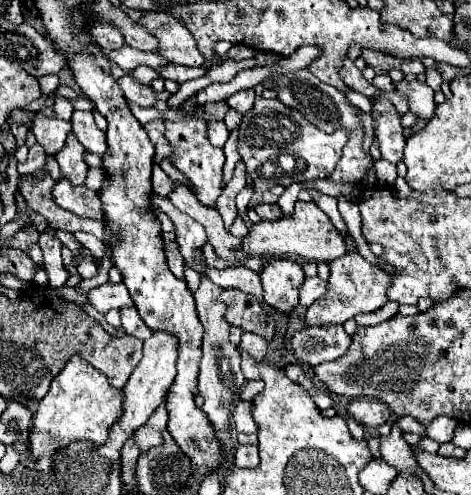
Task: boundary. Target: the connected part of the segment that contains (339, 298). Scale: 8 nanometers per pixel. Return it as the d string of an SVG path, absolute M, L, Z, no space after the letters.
M345 253L343 257L331 261L329 269L331 269L331 275L327 281L327 295L319 299L319 303L313 303L305 313L305 321L309 325L345 323L357 313L371 313L381 309L387 303L385 291L391 285L391 275L379 269L377 265L365 261L359 253Z

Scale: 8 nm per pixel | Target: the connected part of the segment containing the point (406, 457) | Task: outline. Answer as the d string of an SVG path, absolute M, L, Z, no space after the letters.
M393 425L391 435L379 437L379 453L381 459L385 459L389 465L393 465L399 473L417 473L421 467L413 459L411 447L403 441L403 433L399 425Z

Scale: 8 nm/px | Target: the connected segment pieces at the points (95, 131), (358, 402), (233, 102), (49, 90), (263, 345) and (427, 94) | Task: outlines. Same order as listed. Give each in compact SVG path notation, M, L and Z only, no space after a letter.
M73 111L71 115L73 123L73 133L79 139L79 143L97 155L105 155L107 143L105 143L105 133L95 125L93 113L91 111Z
M355 399L349 403L347 407L347 415L353 417L357 423L361 423L363 427L373 427L377 429L379 425L387 423L389 421L389 407L385 403L379 403L379 401L373 401L373 399Z
M255 89L237 91L235 95L231 95L227 99L227 103L229 103L229 107L233 107L239 113L247 113L253 107L253 103L255 103Z
M43 77L43 79L39 79L39 87L41 87L41 93L45 97L53 95L55 89L57 89L57 85L59 85L59 77Z
M243 333L239 351L247 351L251 353L251 357L255 357L255 361L261 361L267 353L267 341L255 333Z
M399 81L395 83L395 89L407 97L409 111L417 115L419 119L429 121L435 115L435 101L433 101L433 89L427 83L419 81Z

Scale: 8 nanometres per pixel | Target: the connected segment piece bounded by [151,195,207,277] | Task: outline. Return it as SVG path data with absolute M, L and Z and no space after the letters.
M151 195L151 203L155 207L159 207L173 223L175 223L175 229L177 229L177 243L181 247L181 255L185 257L185 265L189 269L195 269L197 273L201 273L203 277L207 275L203 265L199 261L195 261L195 251L203 249L203 245L207 243L207 235L205 235L205 229L193 221L189 215L183 215L177 207L173 207L173 203L167 199L167 197L161 197L161 195Z

